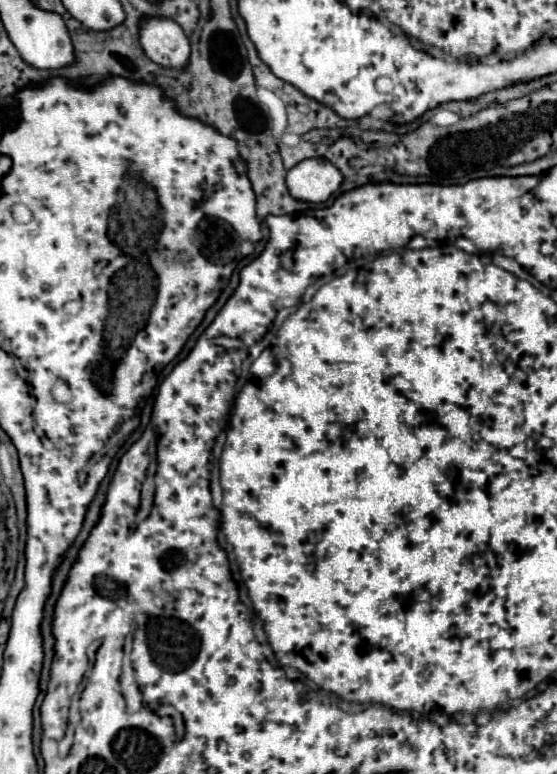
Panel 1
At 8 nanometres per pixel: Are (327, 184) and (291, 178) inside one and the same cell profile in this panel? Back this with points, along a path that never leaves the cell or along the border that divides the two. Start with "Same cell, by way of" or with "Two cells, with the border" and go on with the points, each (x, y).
Same cell, by way of (309, 188)

